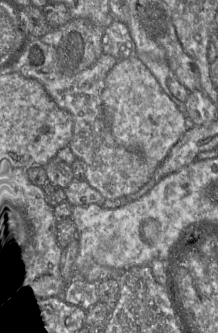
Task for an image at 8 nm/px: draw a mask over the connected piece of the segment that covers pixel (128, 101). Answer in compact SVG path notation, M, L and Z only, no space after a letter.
M137 55L118 61L108 73L102 92L102 104L106 121L116 142L159 164L186 130L195 126L189 124L190 120L164 93L154 75Z

